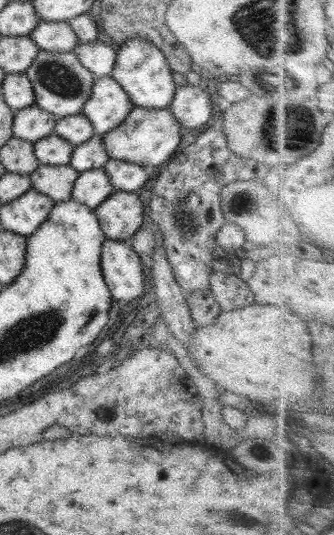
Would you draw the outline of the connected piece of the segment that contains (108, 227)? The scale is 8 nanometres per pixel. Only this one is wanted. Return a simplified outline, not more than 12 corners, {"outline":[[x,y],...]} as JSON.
{"outline":[[114,191],[94,210],[105,238],[138,232],[144,206]]}

